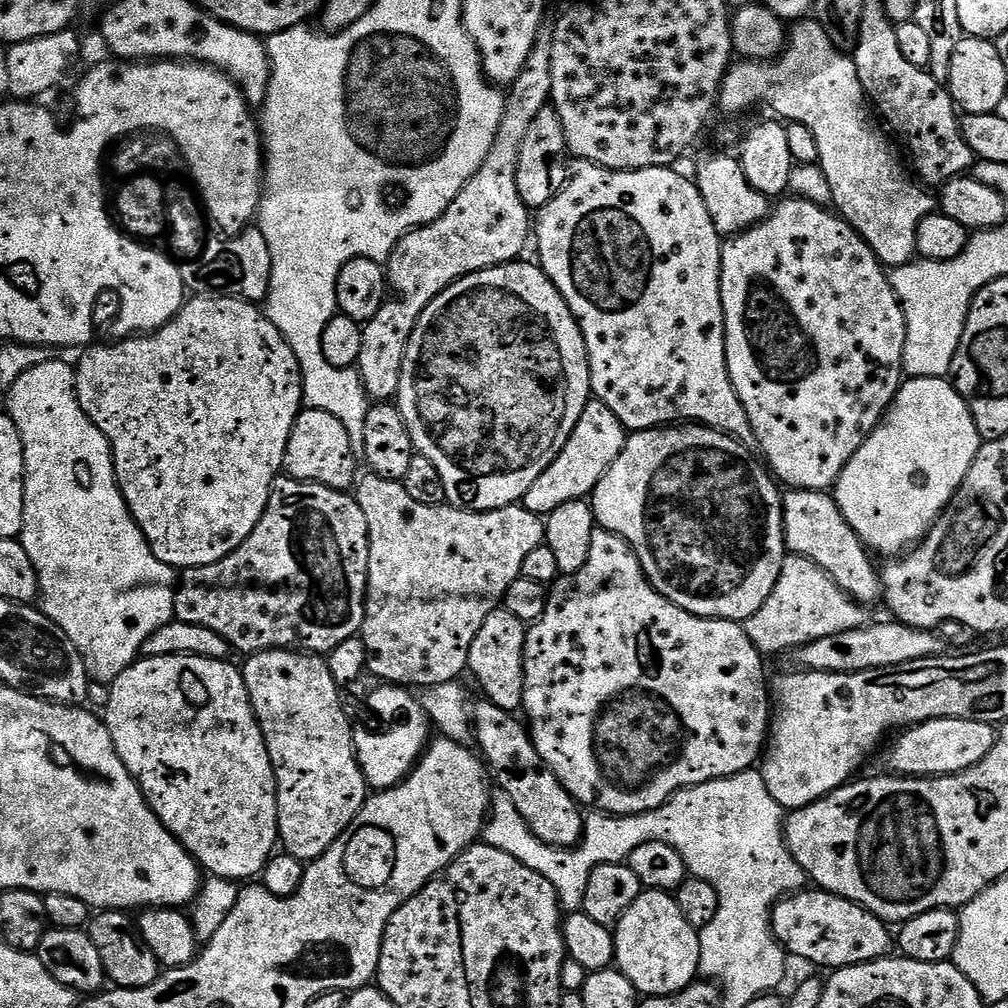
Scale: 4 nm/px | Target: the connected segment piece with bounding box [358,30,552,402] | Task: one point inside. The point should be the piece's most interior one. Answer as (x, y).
(487, 225)

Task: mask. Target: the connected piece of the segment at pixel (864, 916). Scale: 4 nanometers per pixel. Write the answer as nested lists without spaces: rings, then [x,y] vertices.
[[[801,890],[793,895],[785,896],[783,900],[780,901],[779,904],[776,905],[772,910],[772,932],[775,933],[776,939],[780,941],[780,944],[792,955],[797,956],[800,960],[809,960],[812,964],[817,964],[820,968],[828,968],[827,970],[835,970],[837,968],[849,968],[850,966],[854,966],[855,964],[865,964],[866,962],[870,962],[871,960],[882,960],[885,959],[889,955],[890,949],[888,947],[893,947],[894,944],[894,936],[888,933],[889,925],[885,923],[885,921],[881,920],[880,917],[875,916],[873,912],[867,912],[863,906],[860,904],[855,904],[854,902],[850,902],[846,898],[842,898],[841,896],[836,896],[833,892],[826,892],[823,890],[811,890],[812,892],[808,892],[809,890]]]

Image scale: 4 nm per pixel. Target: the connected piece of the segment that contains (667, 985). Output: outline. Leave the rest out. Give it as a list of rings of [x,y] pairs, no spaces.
[[[644,890],[614,926],[615,967],[636,987],[641,997],[681,992],[700,972],[700,934],[682,914],[672,892]]]

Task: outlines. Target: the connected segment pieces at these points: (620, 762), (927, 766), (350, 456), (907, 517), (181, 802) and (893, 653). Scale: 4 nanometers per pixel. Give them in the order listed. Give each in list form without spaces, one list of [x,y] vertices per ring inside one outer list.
[[[597,526],[594,530],[594,538],[590,542],[590,558],[586,558],[586,566],[582,566],[582,570],[578,570],[569,576],[561,575],[556,583],[551,585],[548,593],[548,605],[542,614],[542,618],[531,621],[528,628],[528,637],[526,638],[526,646],[524,647],[524,703],[523,711],[528,711],[528,716],[532,719],[530,723],[530,731],[532,740],[536,744],[536,749],[548,765],[554,770],[556,777],[566,786],[566,790],[581,805],[593,804],[593,809],[599,810],[605,814],[614,816],[637,816],[643,812],[654,810],[658,806],[662,806],[675,792],[680,792],[683,788],[693,788],[699,784],[705,784],[711,780],[721,780],[727,776],[733,776],[739,772],[747,772],[753,767],[752,764],[761,759],[762,753],[766,748],[766,741],[770,735],[770,676],[764,673],[765,657],[754,646],[754,642],[750,642],[750,638],[746,634],[743,623],[734,620],[708,620],[705,616],[695,616],[686,610],[682,610],[678,605],[672,604],[663,594],[656,591],[648,581],[647,574],[642,570],[640,559],[636,557],[636,552],[631,544],[624,539],[623,536],[617,536],[615,531],[604,529],[604,526]]]
[[[946,718],[913,724],[912,727],[903,729],[891,741],[893,744],[888,752],[887,771],[901,776],[949,776],[961,772],[982,762],[982,758],[990,754],[996,734],[997,729],[993,725],[973,720]]]
[[[310,407],[301,410],[290,430],[290,442],[286,442],[284,455],[283,471],[291,479],[348,490],[358,480],[356,460],[358,454],[350,442],[350,434],[346,434],[346,426],[342,426],[334,414],[326,414],[326,410]]]
[[[914,376],[905,379],[897,390],[891,406],[889,406],[887,412],[885,412],[880,425],[868,435],[866,442],[862,442],[862,446],[854,454],[854,458],[850,458],[850,462],[846,462],[842,474],[836,479],[834,485],[836,505],[842,510],[846,522],[850,522],[850,526],[858,533],[860,540],[871,549],[873,553],[885,552],[888,558],[899,557],[901,554],[907,553],[913,546],[919,544],[920,541],[928,535],[928,531],[936,525],[938,517],[948,509],[948,504],[954,498],[954,494],[962,486],[962,482],[966,478],[966,474],[978,454],[981,443],[982,433],[976,428],[972,411],[968,408],[968,402],[963,396],[958,394],[958,390],[952,382],[939,376]]]
[[[144,656],[137,659],[135,664],[124,668],[122,674],[118,674],[118,678],[111,681],[108,703],[103,709],[102,719],[110,730],[110,738],[122,762],[150,797],[151,806],[158,813],[162,823],[196,856],[207,871],[208,868],[212,871],[213,877],[233,882],[248,882],[263,873],[264,867],[277,851],[280,840],[280,794],[276,787],[276,771],[268,753],[268,741],[264,739],[264,731],[260,728],[256,711],[252,708],[252,699],[246,690],[244,673],[237,665],[235,668],[228,663],[227,659],[212,660],[208,656]]]
[[[872,624],[842,634],[830,634],[809,644],[801,644],[794,656],[801,669],[809,672],[861,672],[875,668],[897,668],[899,664],[941,655],[946,641],[942,635],[926,628],[911,628],[909,624]]]

